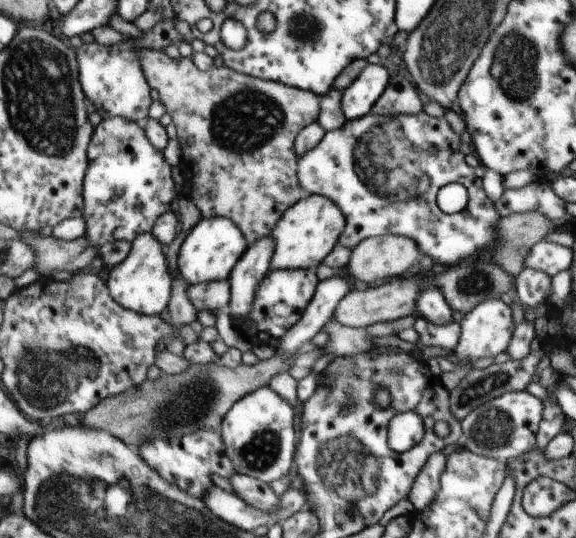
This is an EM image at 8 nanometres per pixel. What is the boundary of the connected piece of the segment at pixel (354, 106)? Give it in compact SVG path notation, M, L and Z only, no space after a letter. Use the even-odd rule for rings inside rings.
M367 64L340 94L341 112L345 121L368 115L390 82L383 66Z

